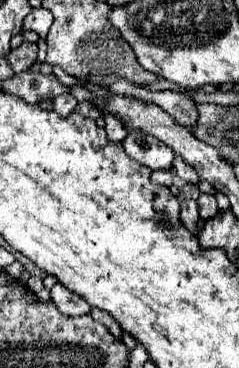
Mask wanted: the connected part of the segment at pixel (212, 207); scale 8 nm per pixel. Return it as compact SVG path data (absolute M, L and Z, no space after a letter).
M200 195L198 197L198 213L200 213L200 217L206 221L206 219L212 219L212 217L216 217L218 215L218 203L216 203L216 199L212 197L212 195Z

